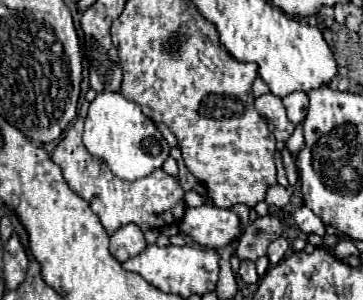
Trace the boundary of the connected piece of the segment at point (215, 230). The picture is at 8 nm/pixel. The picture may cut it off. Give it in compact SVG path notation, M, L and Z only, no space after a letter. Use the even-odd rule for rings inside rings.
M209 203L189 207L179 223L179 231L209 249L223 249L243 233L239 215L231 209L217 209Z

